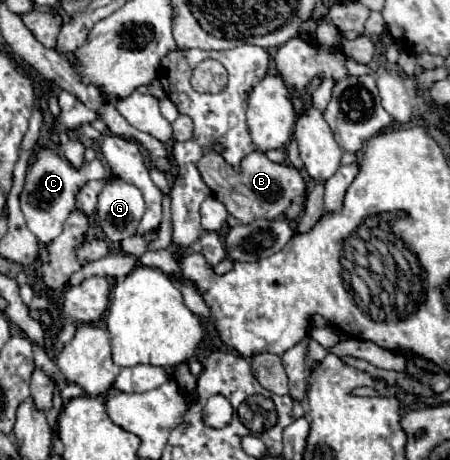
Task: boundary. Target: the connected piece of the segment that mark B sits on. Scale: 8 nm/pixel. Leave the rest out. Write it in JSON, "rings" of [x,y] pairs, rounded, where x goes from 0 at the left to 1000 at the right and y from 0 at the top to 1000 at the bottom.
{"rings":[[[460,328],[442,346],[442,376],[460,407],[473,415],[473,428],[491,437],[504,459],[531,476],[531,485],[549,489],[571,472],[584,476],[616,476],[633,463],[633,454],[647,446],[647,437],[678,420],[678,389],[673,380],[638,354],[611,354],[598,350],[589,333],[562,328],[540,341],[531,367],[518,367],[487,328]]]}

